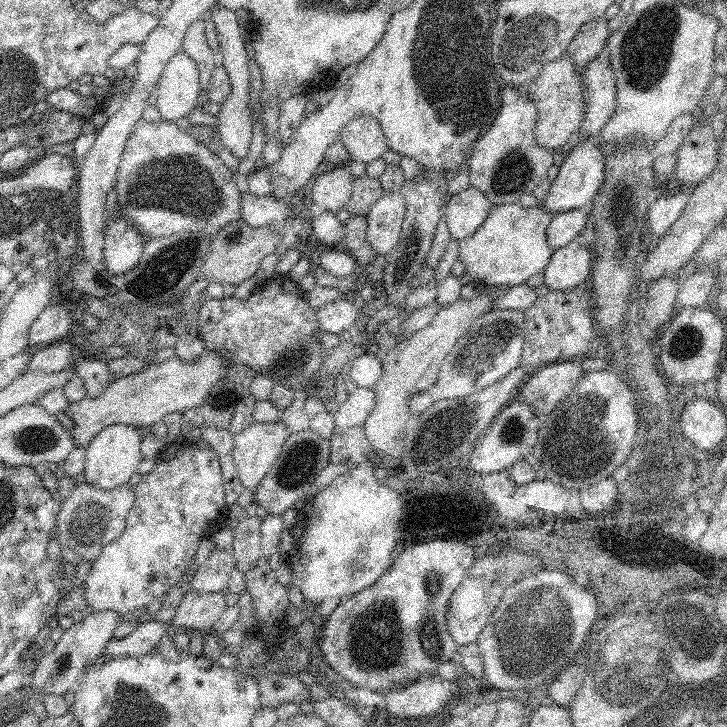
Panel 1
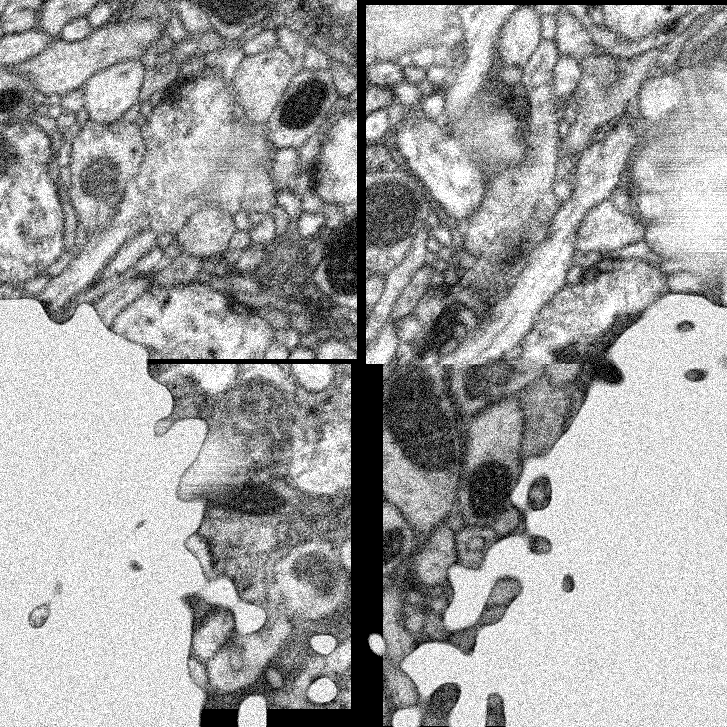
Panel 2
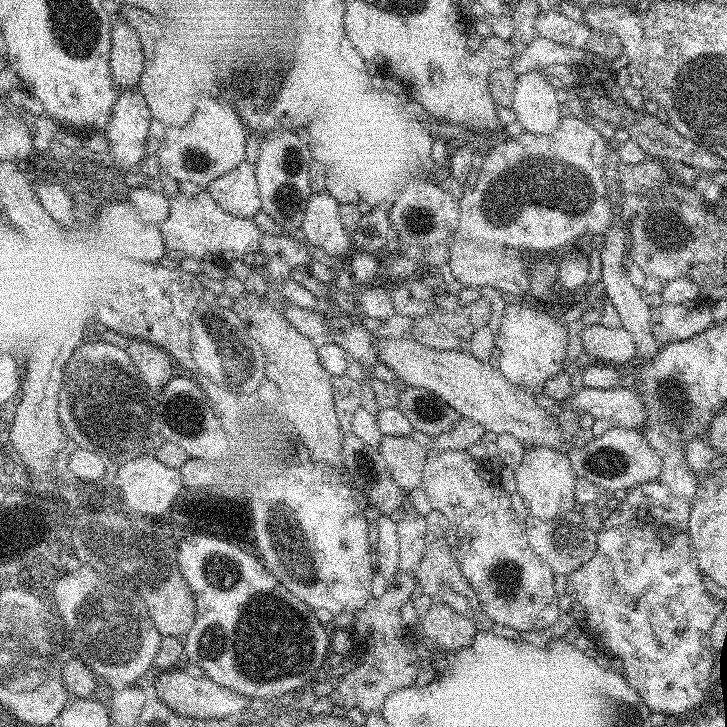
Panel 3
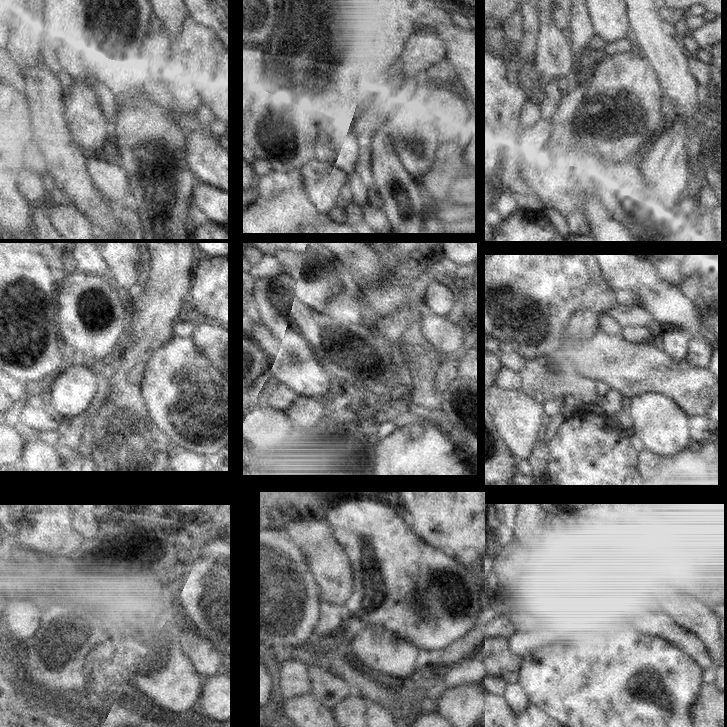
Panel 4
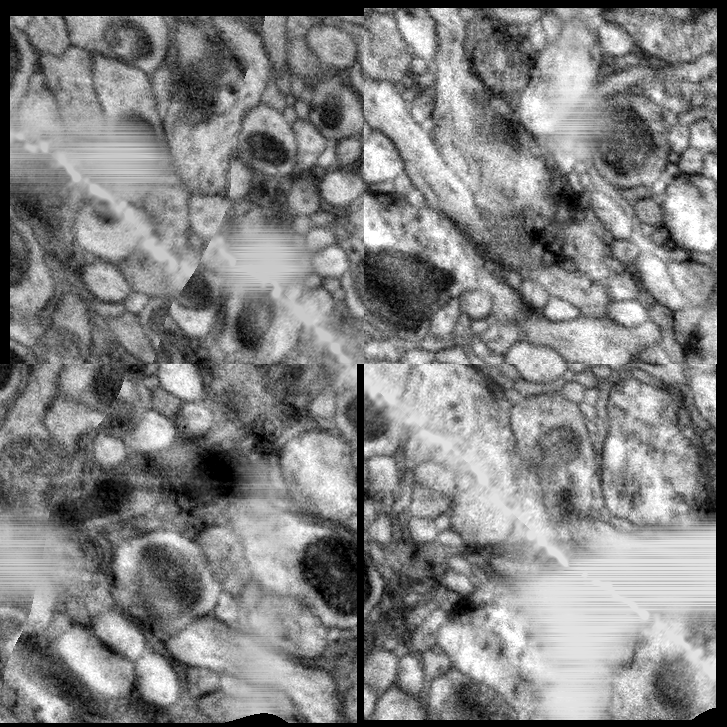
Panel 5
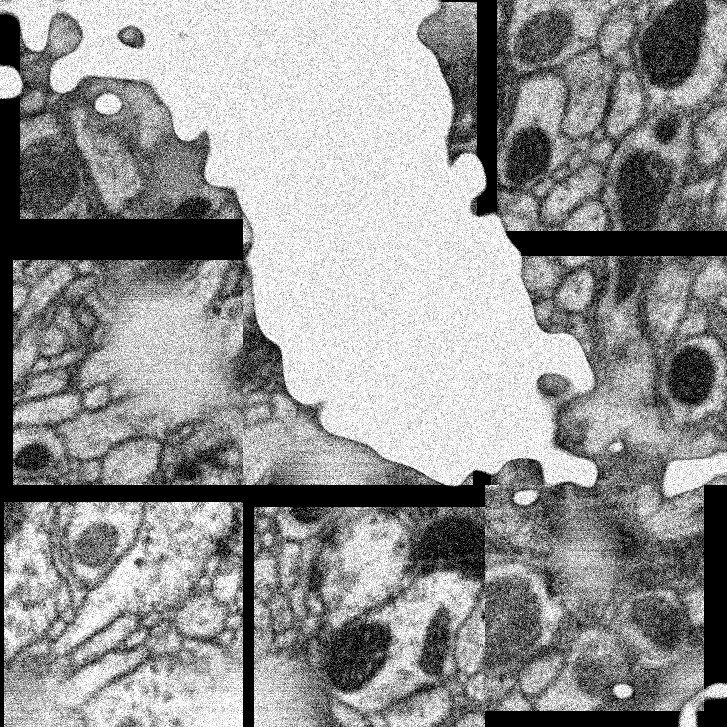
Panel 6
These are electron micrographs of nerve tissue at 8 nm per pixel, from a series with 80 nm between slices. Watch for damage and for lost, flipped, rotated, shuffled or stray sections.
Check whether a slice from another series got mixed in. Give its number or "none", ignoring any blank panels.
none

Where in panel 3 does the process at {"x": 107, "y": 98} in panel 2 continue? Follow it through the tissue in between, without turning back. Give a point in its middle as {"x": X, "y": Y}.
{"x": 546, "y": 481}

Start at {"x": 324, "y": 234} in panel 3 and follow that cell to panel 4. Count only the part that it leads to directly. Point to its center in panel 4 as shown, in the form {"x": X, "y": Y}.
{"x": 416, "y": 140}

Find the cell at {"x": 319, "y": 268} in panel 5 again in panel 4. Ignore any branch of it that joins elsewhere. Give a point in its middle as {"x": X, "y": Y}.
{"x": 463, "y": 249}

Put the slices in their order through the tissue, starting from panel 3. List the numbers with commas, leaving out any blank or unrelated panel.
3, 1, 4, 6, 2, 5

